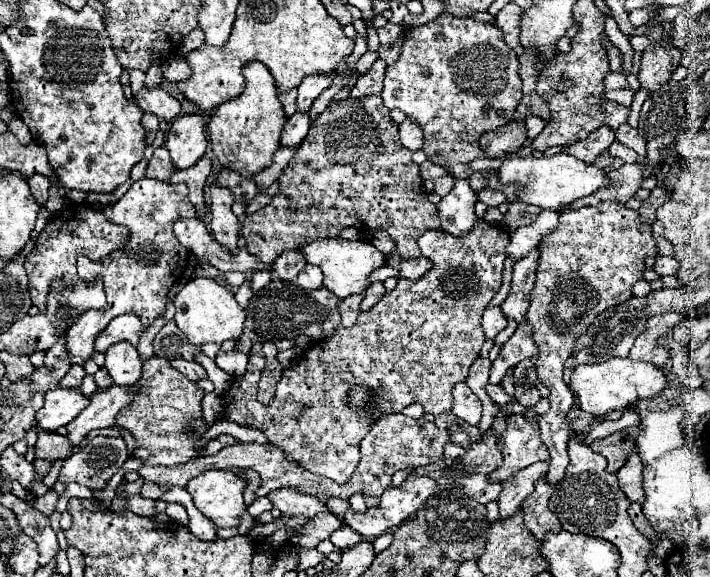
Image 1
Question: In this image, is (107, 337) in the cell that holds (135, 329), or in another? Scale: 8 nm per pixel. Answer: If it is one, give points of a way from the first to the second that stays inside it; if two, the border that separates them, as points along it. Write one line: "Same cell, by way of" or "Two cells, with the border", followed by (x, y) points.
Same cell, by way of (118, 329)

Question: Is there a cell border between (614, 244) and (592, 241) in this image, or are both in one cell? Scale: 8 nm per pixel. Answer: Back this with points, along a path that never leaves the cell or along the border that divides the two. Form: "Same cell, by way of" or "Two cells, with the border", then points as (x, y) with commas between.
Same cell, by way of (603, 242)

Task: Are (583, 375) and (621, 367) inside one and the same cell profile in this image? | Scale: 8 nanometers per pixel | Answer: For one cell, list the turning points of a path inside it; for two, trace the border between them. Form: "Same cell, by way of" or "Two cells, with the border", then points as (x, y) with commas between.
Same cell, by way of (602, 370)

